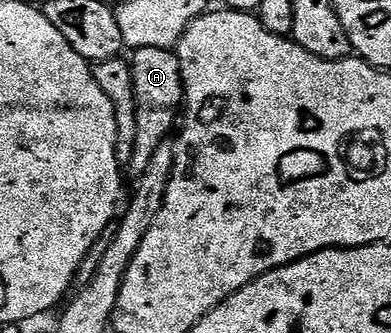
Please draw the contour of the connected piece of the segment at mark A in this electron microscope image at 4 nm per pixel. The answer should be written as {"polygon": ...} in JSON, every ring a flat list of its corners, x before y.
{"polygon":[[141,48,134,51,129,58,131,75,133,76,133,92,135,93,135,143,131,146,132,175,138,176,149,168,153,154,161,144,172,137,171,129,176,129,177,118,171,110,184,105,183,73,179,63,179,55,174,49]]}

